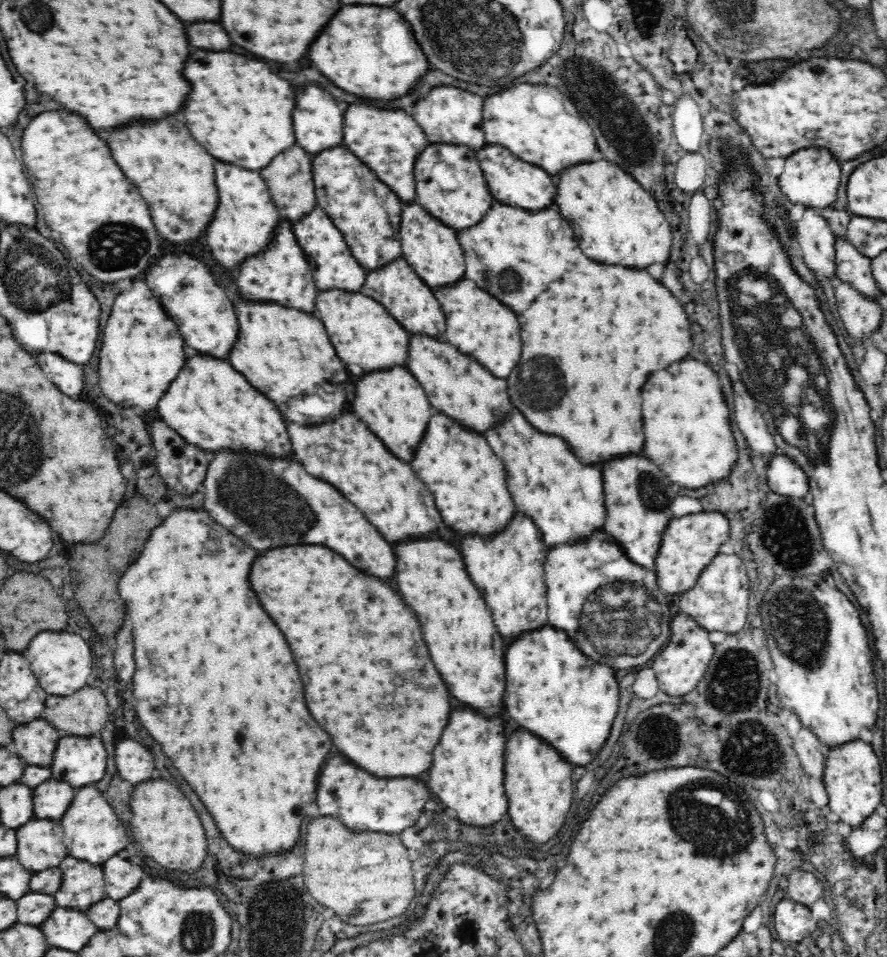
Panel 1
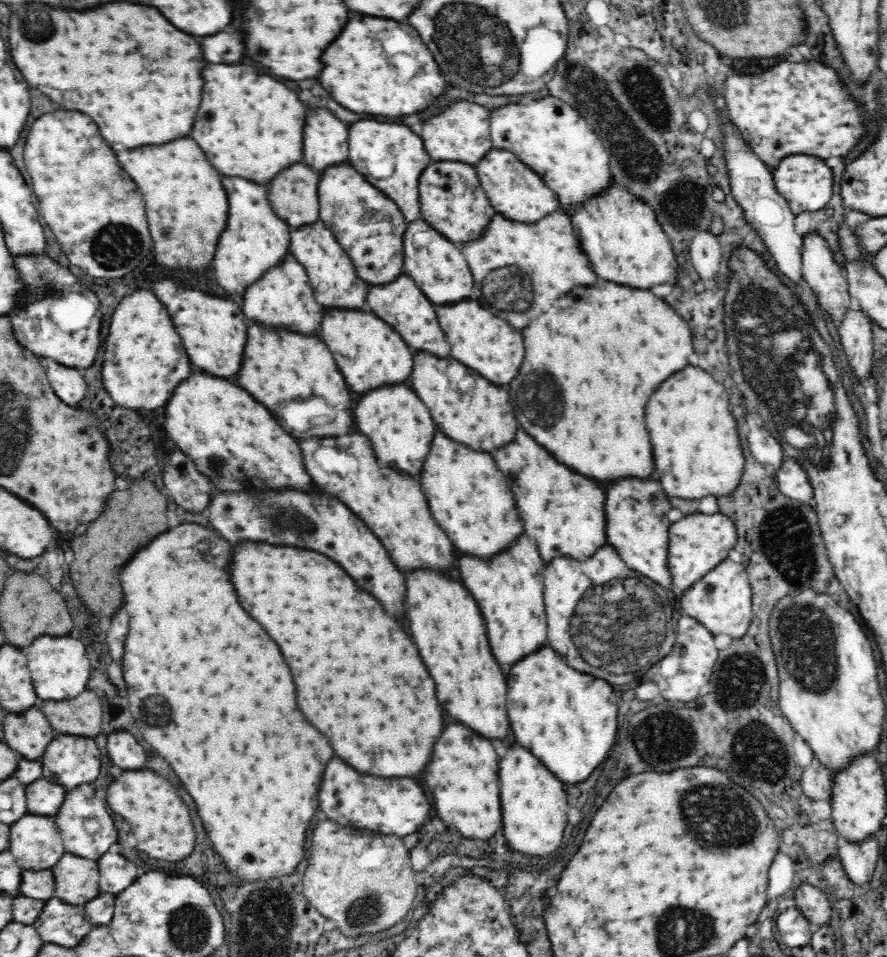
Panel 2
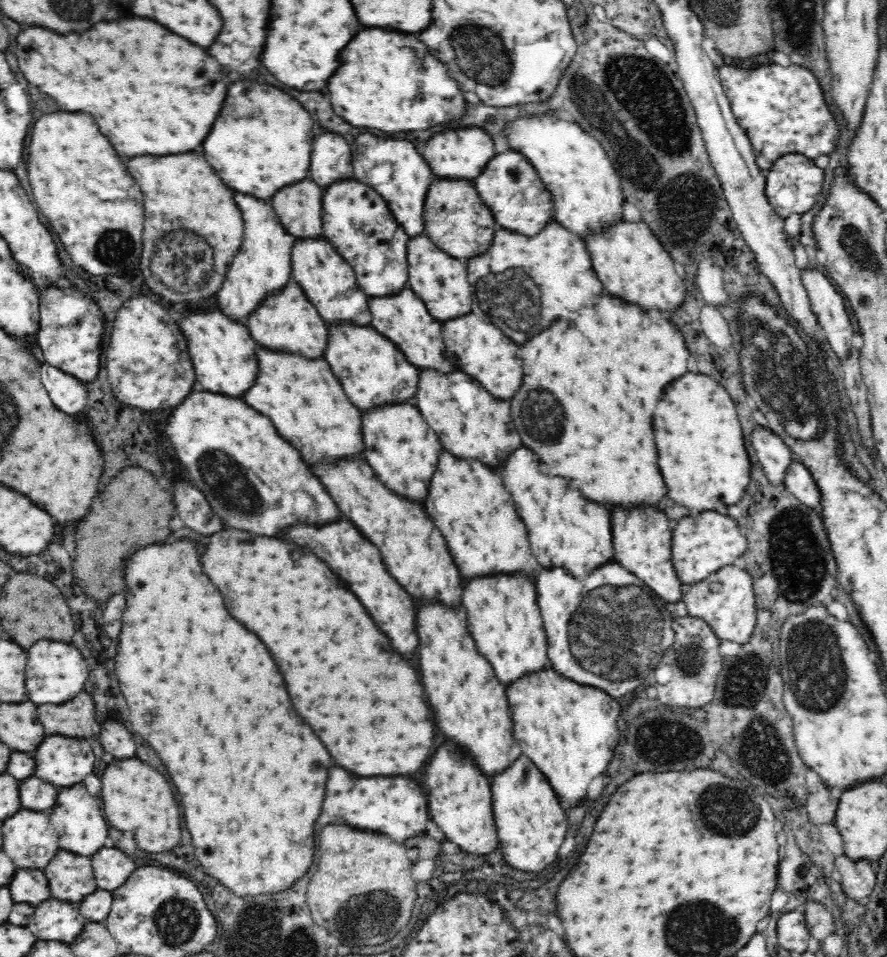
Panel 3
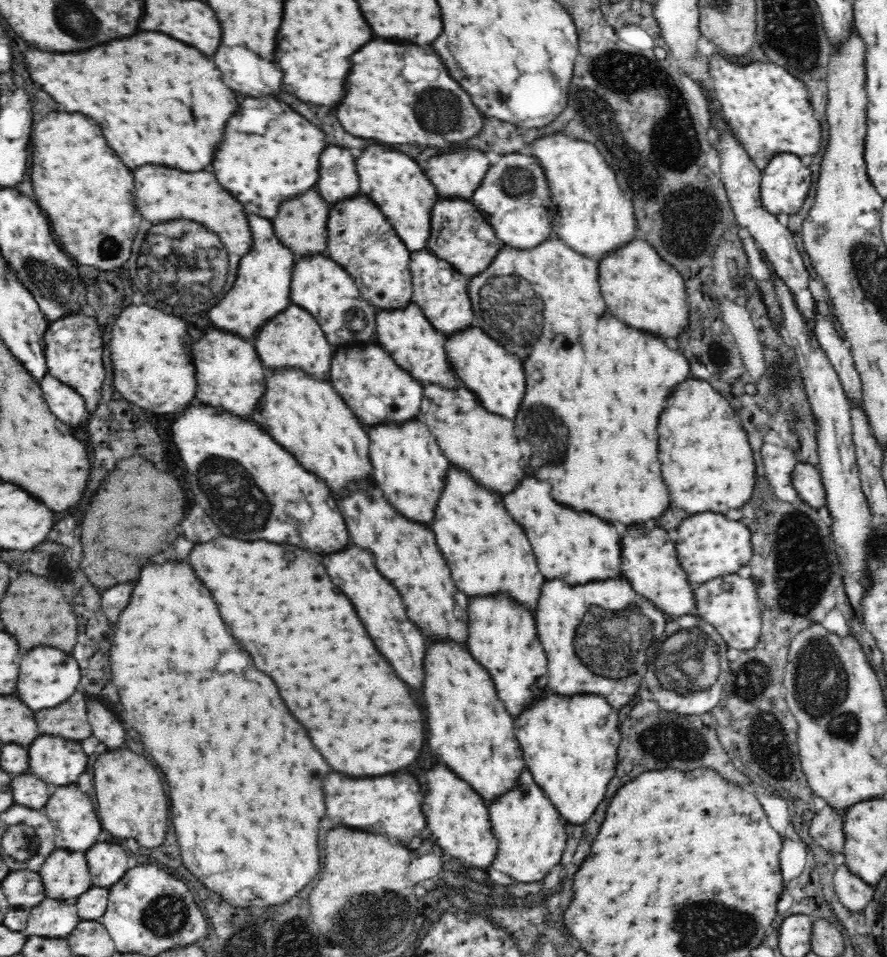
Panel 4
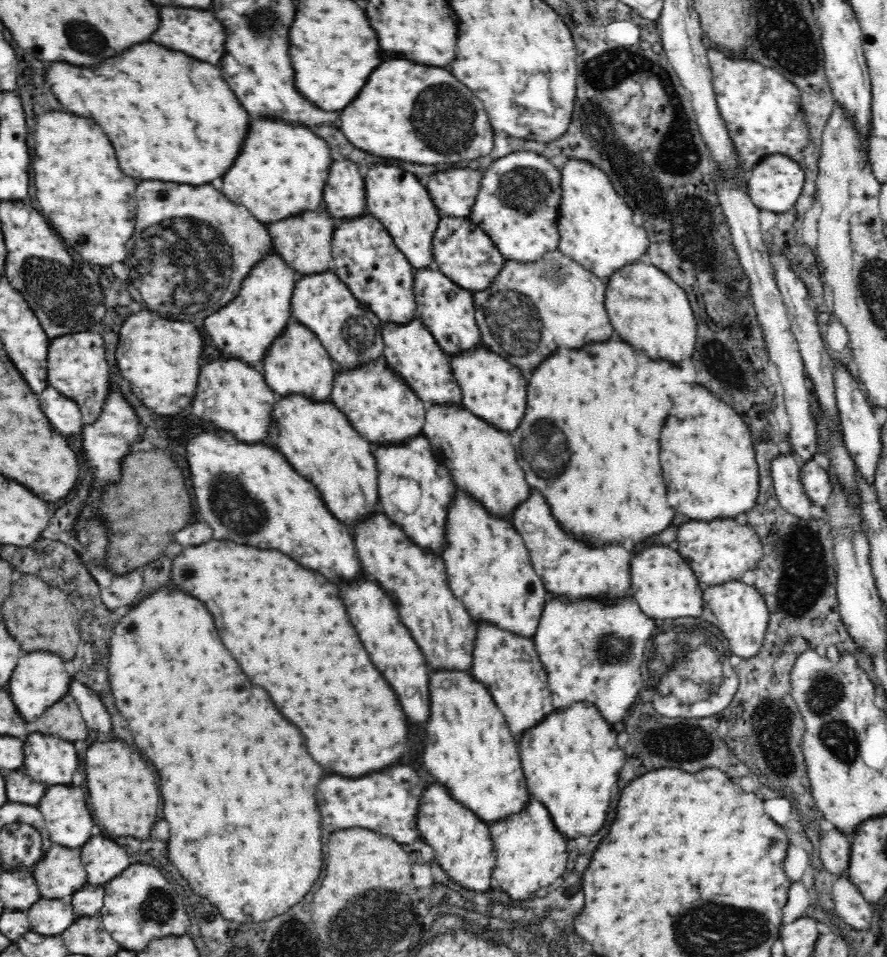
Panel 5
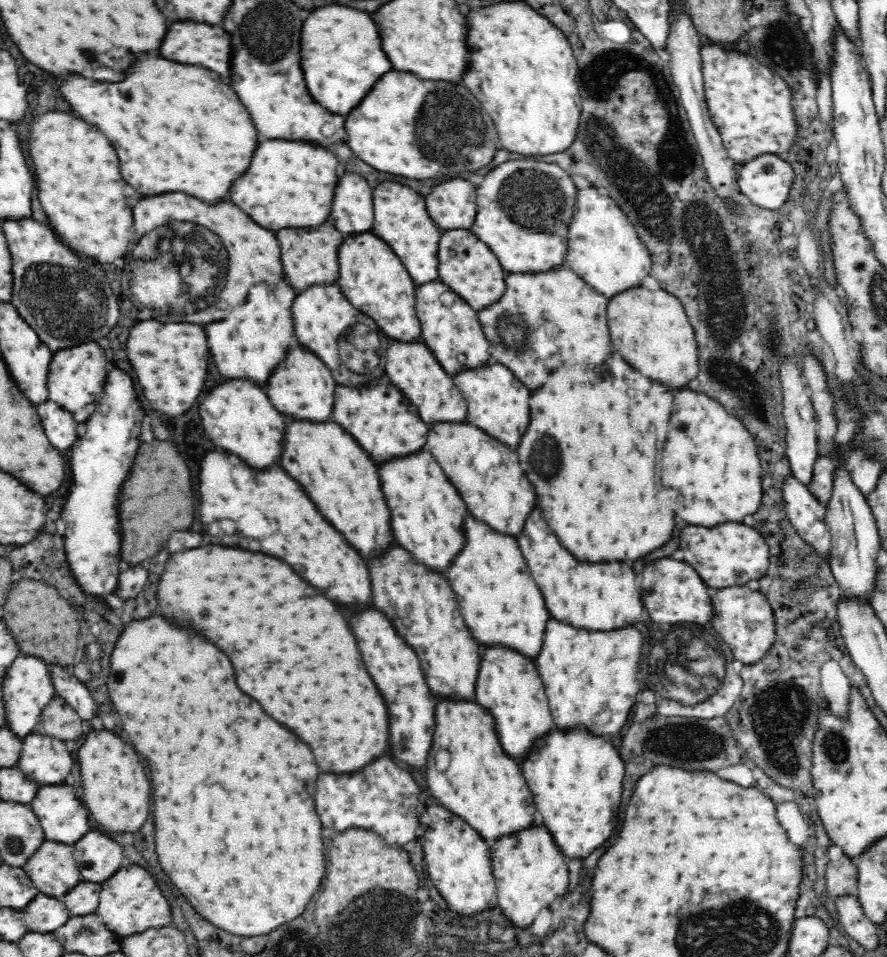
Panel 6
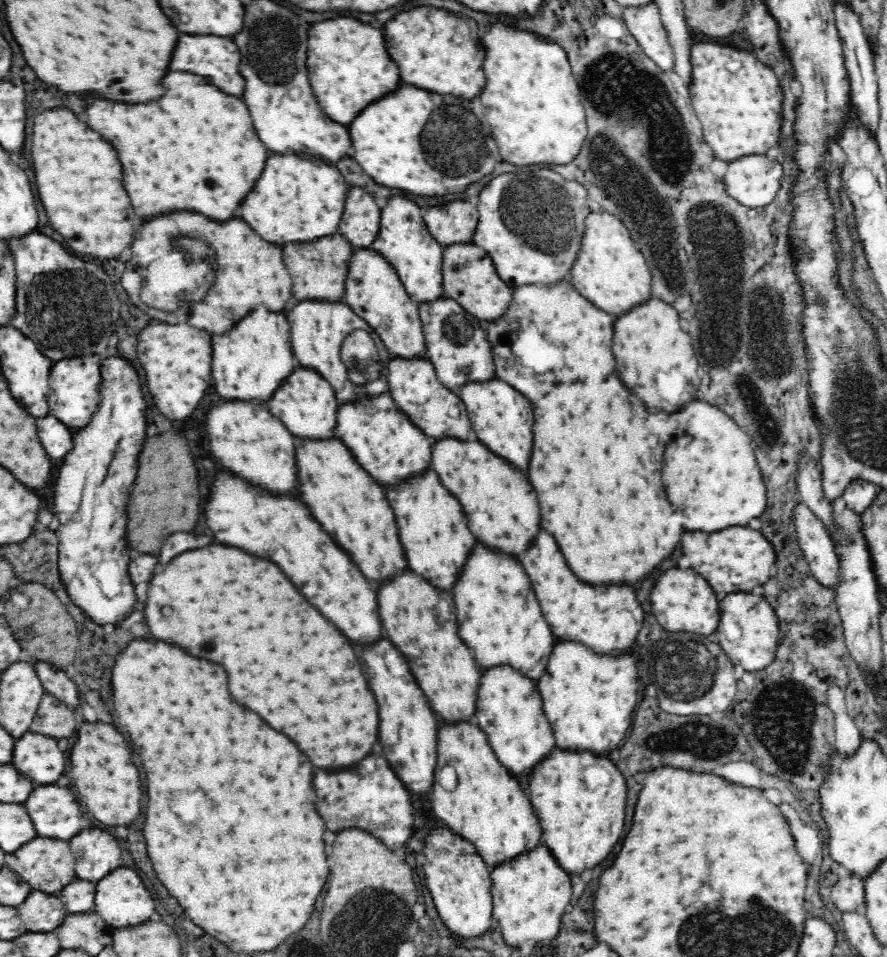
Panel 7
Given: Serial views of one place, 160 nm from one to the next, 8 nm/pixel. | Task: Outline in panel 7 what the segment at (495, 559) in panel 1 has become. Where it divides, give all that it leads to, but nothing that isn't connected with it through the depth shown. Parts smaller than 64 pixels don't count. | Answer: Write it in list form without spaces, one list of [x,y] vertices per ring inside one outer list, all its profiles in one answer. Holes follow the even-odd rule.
[[[500,666],[484,672],[480,682],[482,684],[476,702],[478,726],[484,728],[488,742],[492,744],[490,747],[496,752],[504,768],[508,768],[518,778],[530,776],[536,764],[540,764],[540,760],[544,760],[544,756],[548,756],[548,752],[556,748],[554,734],[548,718],[544,716],[542,698],[538,694],[536,684],[508,666]]]

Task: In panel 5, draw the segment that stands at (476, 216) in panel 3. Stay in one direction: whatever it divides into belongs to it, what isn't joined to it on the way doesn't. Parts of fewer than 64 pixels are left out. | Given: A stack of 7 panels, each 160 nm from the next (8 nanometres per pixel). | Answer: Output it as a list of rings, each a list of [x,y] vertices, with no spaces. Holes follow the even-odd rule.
[[[441,217],[432,241],[434,266],[466,291],[480,292],[492,286],[506,260],[492,239],[469,217]]]

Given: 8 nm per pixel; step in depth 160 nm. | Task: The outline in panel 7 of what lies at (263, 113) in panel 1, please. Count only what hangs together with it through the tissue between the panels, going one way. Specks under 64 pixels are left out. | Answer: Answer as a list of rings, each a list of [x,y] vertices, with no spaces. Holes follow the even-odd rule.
[[[272,154],[264,174],[242,202],[240,216],[254,228],[256,234],[262,236],[262,240],[272,244],[312,242],[339,233],[349,189],[346,179],[334,165],[328,166],[322,160],[294,154]]]

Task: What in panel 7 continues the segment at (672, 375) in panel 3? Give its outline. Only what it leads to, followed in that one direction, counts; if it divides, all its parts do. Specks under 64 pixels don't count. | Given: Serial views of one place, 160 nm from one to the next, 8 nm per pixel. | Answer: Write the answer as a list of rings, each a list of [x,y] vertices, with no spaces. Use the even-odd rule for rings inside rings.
[[[610,376],[610,378],[608,378],[602,386],[598,386],[598,388],[592,388],[592,386],[588,386],[588,384],[580,384],[580,388],[578,388],[578,384],[558,384],[552,392],[548,392],[548,394],[538,402],[538,406],[534,408],[534,416],[536,416],[536,422],[534,422],[534,452],[532,452],[532,458],[530,458],[528,478],[530,478],[530,484],[534,486],[534,490],[536,490],[536,494],[538,494],[540,512],[542,512],[542,528],[548,530],[548,532],[556,538],[556,542],[558,542],[558,546],[560,546],[560,550],[562,550],[562,554],[564,554],[568,566],[572,568],[572,572],[576,572],[576,576],[580,576],[580,580],[584,580],[584,582],[588,582],[588,584],[630,584],[630,586],[634,586],[634,584],[638,584],[640,580],[648,578],[648,576],[652,574],[652,570],[656,570],[656,566],[658,566],[660,562],[664,562],[664,560],[674,552],[674,548],[678,546],[678,542],[680,542],[680,538],[682,538],[682,534],[684,534],[682,526],[680,526],[680,524],[676,522],[676,518],[673,517],[673,510],[672,518],[670,518],[668,524],[662,524],[662,522],[650,522],[650,518],[648,518],[650,514],[646,512],[646,510],[650,510],[650,512],[654,512],[654,510],[656,510],[656,512],[658,512],[658,510],[664,510],[664,508],[660,506],[660,494],[662,494],[662,490],[664,490],[664,500],[668,500],[664,484],[662,484],[662,480],[660,480],[660,468],[662,468],[662,460],[664,460],[662,456],[664,456],[664,448],[666,448],[666,420],[668,420],[668,416],[666,416],[666,414],[652,414],[652,412],[646,412],[646,408],[642,408],[642,404],[636,402],[636,398],[628,392],[628,388],[626,388],[626,386],[624,386],[616,376]]]

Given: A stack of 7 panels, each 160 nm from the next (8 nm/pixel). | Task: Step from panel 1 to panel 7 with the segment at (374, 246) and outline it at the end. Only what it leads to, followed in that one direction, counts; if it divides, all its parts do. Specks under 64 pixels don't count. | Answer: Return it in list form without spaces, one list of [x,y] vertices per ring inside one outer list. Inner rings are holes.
[[[370,248],[354,250],[349,264],[343,302],[374,329],[380,337],[380,342],[384,343],[386,351],[393,358],[405,360],[425,358],[427,350],[419,306],[410,299],[394,267],[382,255],[372,252]]]

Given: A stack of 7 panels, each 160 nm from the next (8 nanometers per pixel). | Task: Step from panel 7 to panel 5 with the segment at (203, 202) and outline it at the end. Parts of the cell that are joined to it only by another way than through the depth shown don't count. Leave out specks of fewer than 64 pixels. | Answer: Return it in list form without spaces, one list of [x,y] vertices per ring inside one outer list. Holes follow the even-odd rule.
[[[154,42],[132,46],[94,70],[52,62],[46,72],[46,82],[52,84],[52,92],[68,110],[78,112],[78,116],[92,118],[104,128],[116,148],[122,172],[138,182],[164,180],[192,186],[210,184],[216,178],[222,178],[234,164],[248,132],[248,114],[236,100],[230,86],[222,80],[216,66],[182,52],[166,50]]]

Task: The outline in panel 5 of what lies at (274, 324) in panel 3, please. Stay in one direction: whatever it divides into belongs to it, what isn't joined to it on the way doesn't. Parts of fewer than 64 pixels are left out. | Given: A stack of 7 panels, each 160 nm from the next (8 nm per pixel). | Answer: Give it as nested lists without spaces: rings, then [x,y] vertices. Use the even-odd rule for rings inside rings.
[[[291,320],[282,336],[274,340],[264,357],[264,376],[268,386],[276,392],[276,396],[287,397],[296,392],[320,402],[330,396],[334,382],[336,370],[334,361],[330,358],[320,339],[310,329],[298,321]]]

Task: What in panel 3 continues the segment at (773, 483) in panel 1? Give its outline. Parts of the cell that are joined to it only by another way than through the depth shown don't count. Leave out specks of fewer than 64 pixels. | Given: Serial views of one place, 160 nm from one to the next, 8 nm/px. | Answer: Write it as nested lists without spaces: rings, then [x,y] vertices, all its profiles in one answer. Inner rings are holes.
[[[793,461],[786,471],[783,486],[806,507],[815,508],[821,504],[820,489],[804,463]]]

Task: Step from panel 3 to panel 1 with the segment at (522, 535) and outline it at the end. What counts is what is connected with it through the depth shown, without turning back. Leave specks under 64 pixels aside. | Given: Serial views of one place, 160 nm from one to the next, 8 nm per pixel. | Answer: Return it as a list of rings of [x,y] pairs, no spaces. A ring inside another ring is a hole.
[[[444,414],[432,416],[424,440],[414,454],[412,468],[432,492],[442,520],[460,534],[480,534],[489,539],[502,532],[516,512],[506,488],[504,464],[496,458],[486,438],[464,430]]]

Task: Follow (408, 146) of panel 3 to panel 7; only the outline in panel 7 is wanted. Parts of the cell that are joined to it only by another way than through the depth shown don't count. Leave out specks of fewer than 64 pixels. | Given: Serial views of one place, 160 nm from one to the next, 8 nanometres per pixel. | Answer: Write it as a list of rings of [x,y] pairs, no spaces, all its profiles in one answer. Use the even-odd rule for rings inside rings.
[[[402,196],[390,198],[381,209],[381,226],[378,237],[370,246],[372,252],[382,255],[400,277],[406,293],[418,306],[432,304],[443,298],[444,250],[425,226],[423,212]]]

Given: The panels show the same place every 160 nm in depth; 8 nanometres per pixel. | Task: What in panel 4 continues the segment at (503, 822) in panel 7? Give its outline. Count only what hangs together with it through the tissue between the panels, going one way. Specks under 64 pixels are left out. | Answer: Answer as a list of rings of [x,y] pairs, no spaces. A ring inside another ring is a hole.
[[[428,644],[428,652],[424,658],[424,688],[422,696],[426,698],[426,724],[428,724],[428,746],[442,764],[452,768],[464,782],[468,782],[474,792],[478,792],[484,803],[500,798],[504,792],[516,786],[520,772],[524,770],[522,750],[514,734],[514,720],[506,712],[502,700],[494,690],[494,682],[490,674],[458,644]]]

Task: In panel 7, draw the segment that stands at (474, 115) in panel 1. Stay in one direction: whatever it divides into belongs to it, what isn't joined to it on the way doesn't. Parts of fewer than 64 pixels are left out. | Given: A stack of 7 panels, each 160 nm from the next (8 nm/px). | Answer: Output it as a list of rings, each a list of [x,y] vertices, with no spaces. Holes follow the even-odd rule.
[[[466,200],[442,202],[424,210],[423,219],[430,235],[442,248],[453,244],[468,244],[478,225],[477,206]]]

